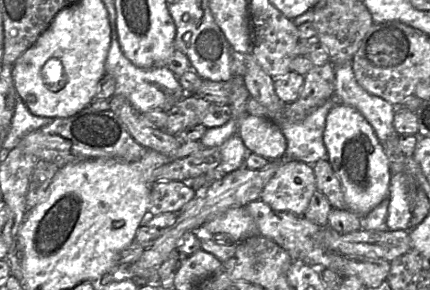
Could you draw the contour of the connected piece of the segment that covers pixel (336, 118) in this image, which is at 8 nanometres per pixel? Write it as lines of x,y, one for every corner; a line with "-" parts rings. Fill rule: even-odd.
337,102
326,117
323,140
327,150
327,159
341,181
344,199
349,210
363,217
385,198
388,198
392,175
388,157
372,126
359,111
351,106

